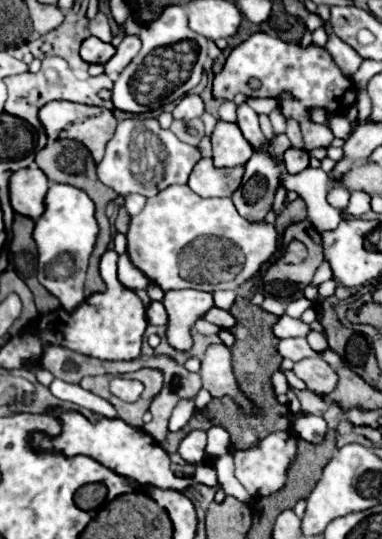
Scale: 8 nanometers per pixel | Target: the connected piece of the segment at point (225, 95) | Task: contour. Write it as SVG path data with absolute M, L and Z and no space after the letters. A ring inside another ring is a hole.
M254 33L242 45L232 49L224 69L214 77L214 97L220 97L220 99L234 99L236 93L244 93L246 97L278 97L282 91L290 91L294 97L318 97L318 107L324 107L332 115L346 113L346 109L356 101L356 95L358 95L354 83L340 73L332 57L322 47L310 45L304 49L300 45L286 43L266 33Z

